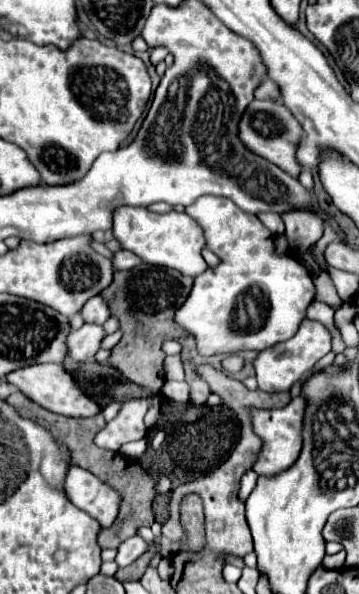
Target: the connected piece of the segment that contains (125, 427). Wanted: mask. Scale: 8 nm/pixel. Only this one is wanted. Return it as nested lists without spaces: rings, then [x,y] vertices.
[[[154,394],[148,398],[136,398],[136,400],[128,400],[122,404],[120,412],[116,414],[114,420],[110,420],[94,438],[94,442],[100,448],[118,452],[122,444],[132,442],[132,440],[140,440],[146,438],[146,426],[144,426],[144,414],[148,412],[148,408],[152,406],[160,406],[162,394]]]

